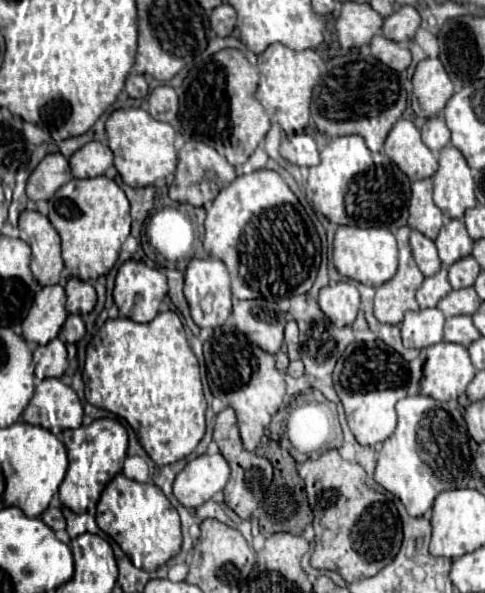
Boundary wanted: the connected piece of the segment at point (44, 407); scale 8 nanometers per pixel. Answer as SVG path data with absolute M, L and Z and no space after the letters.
M44 378L34 390L30 404L22 414L24 422L42 426L52 434L82 424L82 404L76 392L58 378Z

